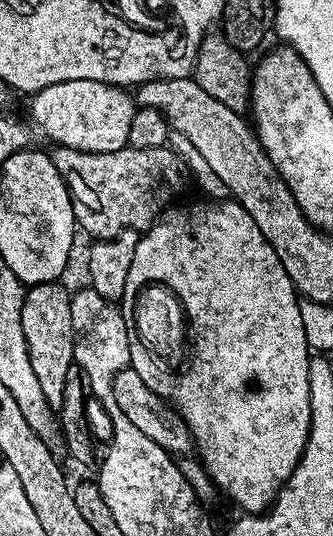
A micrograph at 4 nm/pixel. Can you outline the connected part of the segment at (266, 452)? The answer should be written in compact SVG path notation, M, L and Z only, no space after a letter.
M218 198L213 202L206 202L210 204L186 204L183 208L178 208L179 206L170 206L163 211L162 215L158 217L157 220L154 221L152 227L145 229L138 237L138 245L136 246L136 250L132 254L132 270L128 270L128 282L124 282L124 294L122 295L122 299L120 301L120 307L122 309L122 317L129 322L132 318L132 301L135 299L135 293L139 286L144 286L145 284L150 284L152 281L161 281L164 283L165 287L173 293L174 296L179 296L180 298L185 299L186 305L188 305L188 310L186 311L186 319L188 321L188 332L192 337L192 359L189 361L190 369L187 370L186 373L183 374L182 377L177 380L174 376L154 376L154 372L150 368L146 368L146 364L153 365L155 363L155 358L152 353L148 350L144 350L144 342L140 342L140 334L136 334L136 326L132 326L128 323L128 346L130 347L130 363L129 367L132 367L136 370L137 374L140 374L142 379L146 380L147 386L156 392L156 394L162 397L163 400L169 402L175 411L178 413L181 420L187 424L190 428L190 432L193 436L194 443L196 445L197 455L200 457L200 461L202 467L205 468L207 475L210 476L212 483L215 484L219 493L223 497L231 496L232 499L235 500L236 503L242 507L241 511L246 514L261 514L266 511L267 508L270 507L271 504L274 503L274 497L278 495L278 492L282 489L283 484L285 484L286 479L290 477L292 474L292 470L296 468L298 463L300 462L300 458L304 454L304 446L308 442L308 434L310 433L310 403L308 402L308 366L310 365L310 358L312 355L312 351L308 342L305 340L304 334L304 325L301 321L300 316L300 306L299 301L300 297L298 294L298 289L294 287L294 283L292 282L292 278L288 278L288 270L284 270L284 266L280 262L280 258L276 254L276 250L272 250L272 246L268 242L268 238L264 238L264 234L260 234L260 226L256 226L256 222L252 222L252 214L248 214L248 210L244 210L237 204L233 199L230 198Z

